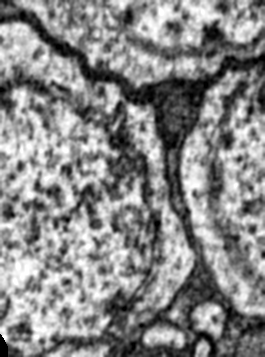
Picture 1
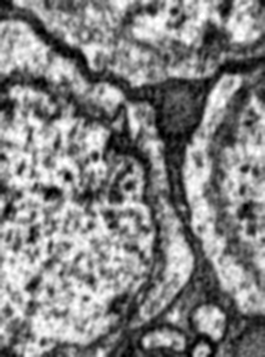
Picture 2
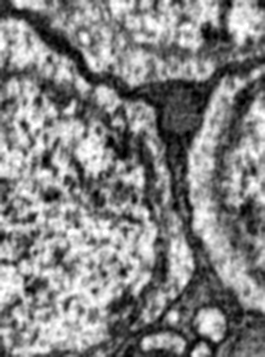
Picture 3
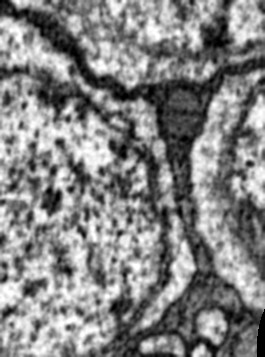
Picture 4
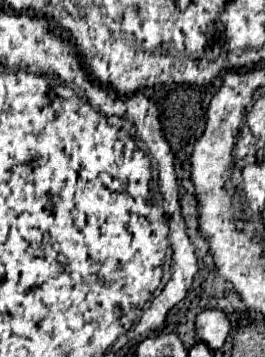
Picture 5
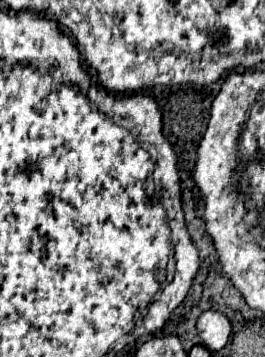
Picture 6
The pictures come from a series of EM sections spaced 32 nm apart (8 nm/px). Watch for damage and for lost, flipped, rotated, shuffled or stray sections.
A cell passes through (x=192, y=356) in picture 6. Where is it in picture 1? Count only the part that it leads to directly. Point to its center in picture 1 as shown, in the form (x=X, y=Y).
(x=204, y=350)

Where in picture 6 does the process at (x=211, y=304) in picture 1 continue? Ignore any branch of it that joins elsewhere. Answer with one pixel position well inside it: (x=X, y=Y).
(x=214, y=328)

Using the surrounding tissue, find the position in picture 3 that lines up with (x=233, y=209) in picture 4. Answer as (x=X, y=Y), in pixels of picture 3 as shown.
(x=233, y=209)

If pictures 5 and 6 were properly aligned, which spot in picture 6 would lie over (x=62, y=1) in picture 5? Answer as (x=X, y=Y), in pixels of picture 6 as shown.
(x=62, y=1)

